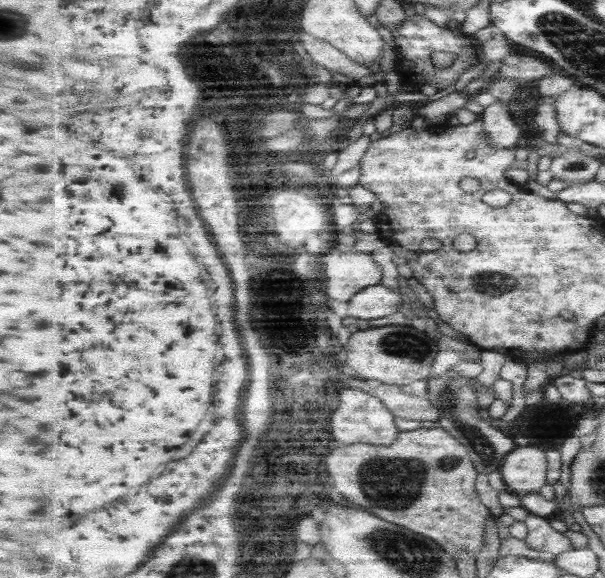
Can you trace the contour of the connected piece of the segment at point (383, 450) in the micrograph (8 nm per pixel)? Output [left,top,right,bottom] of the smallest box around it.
[327,424,491,557]

